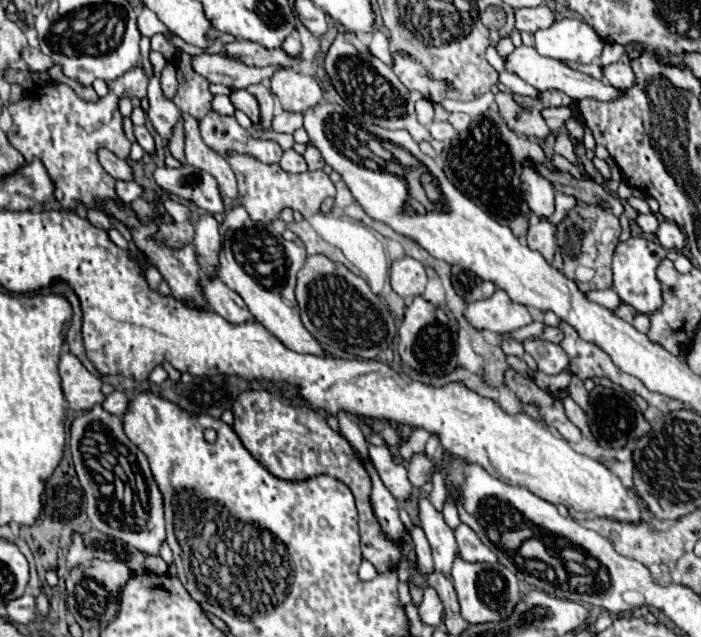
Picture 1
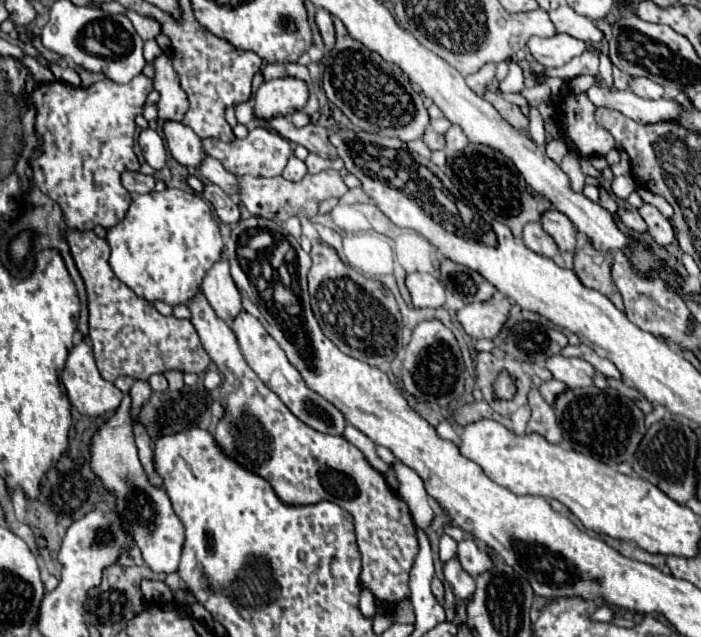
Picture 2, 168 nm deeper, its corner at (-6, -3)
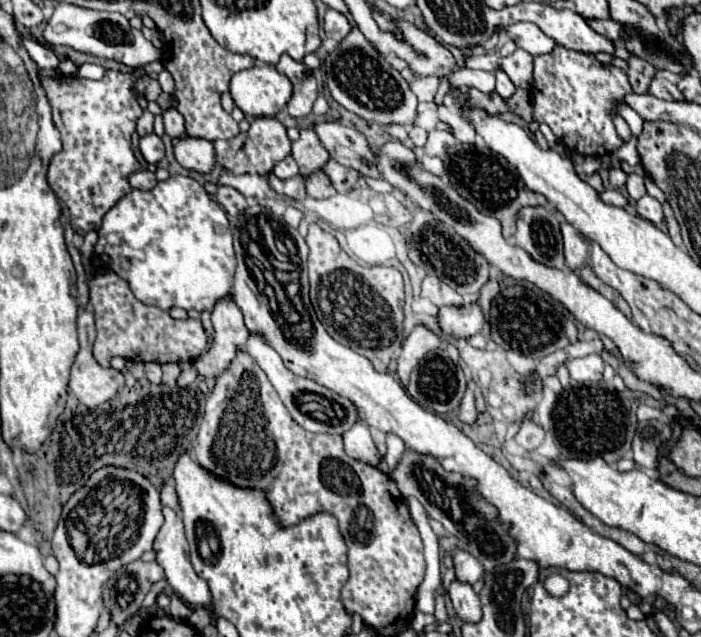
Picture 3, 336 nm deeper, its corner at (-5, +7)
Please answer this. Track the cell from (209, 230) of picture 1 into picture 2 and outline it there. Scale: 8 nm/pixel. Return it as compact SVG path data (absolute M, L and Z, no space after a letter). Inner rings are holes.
M225 255L207 271L203 279L203 293L217 317L227 323L231 323L243 311L241 297L229 275L229 261Z

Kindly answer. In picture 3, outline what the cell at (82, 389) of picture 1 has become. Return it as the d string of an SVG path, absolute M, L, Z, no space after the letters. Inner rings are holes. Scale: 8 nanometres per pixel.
M82 311L78 317L80 351L70 369L70 391L86 407L98 407L110 401L120 387L124 387L124 375L116 369L100 367L92 357L94 345L94 317L92 311Z

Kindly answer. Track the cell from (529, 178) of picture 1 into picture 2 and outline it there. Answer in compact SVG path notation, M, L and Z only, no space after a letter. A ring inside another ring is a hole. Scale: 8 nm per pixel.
M549 209L543 217L541 217L541 225L543 229L555 239L555 243L559 245L559 249L563 253L575 253L577 241L575 241L575 227L573 223L559 211Z

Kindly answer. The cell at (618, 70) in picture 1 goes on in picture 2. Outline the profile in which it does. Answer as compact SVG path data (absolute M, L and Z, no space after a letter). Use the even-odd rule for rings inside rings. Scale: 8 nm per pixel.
M635 77L631 81L631 91L643 99L661 99L663 97L663 87L659 87L657 83L651 83L649 79L643 77Z

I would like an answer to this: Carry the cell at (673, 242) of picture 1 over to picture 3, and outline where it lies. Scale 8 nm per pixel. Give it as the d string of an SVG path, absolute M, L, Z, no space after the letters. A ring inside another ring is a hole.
M644 195L642 199L638 199L638 203L636 203L636 211L638 211L638 215L640 215L642 219L652 221L654 225L660 225L660 223L664 221L662 205L660 205L654 197L650 197L650 195Z

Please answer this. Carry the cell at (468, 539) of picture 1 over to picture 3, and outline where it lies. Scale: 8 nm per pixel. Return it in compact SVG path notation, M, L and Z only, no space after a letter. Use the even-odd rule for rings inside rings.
M456 551L454 553L454 569L456 569L456 577L462 581L468 581L470 585L474 581L482 579L482 575L484 575L482 563L468 551Z

